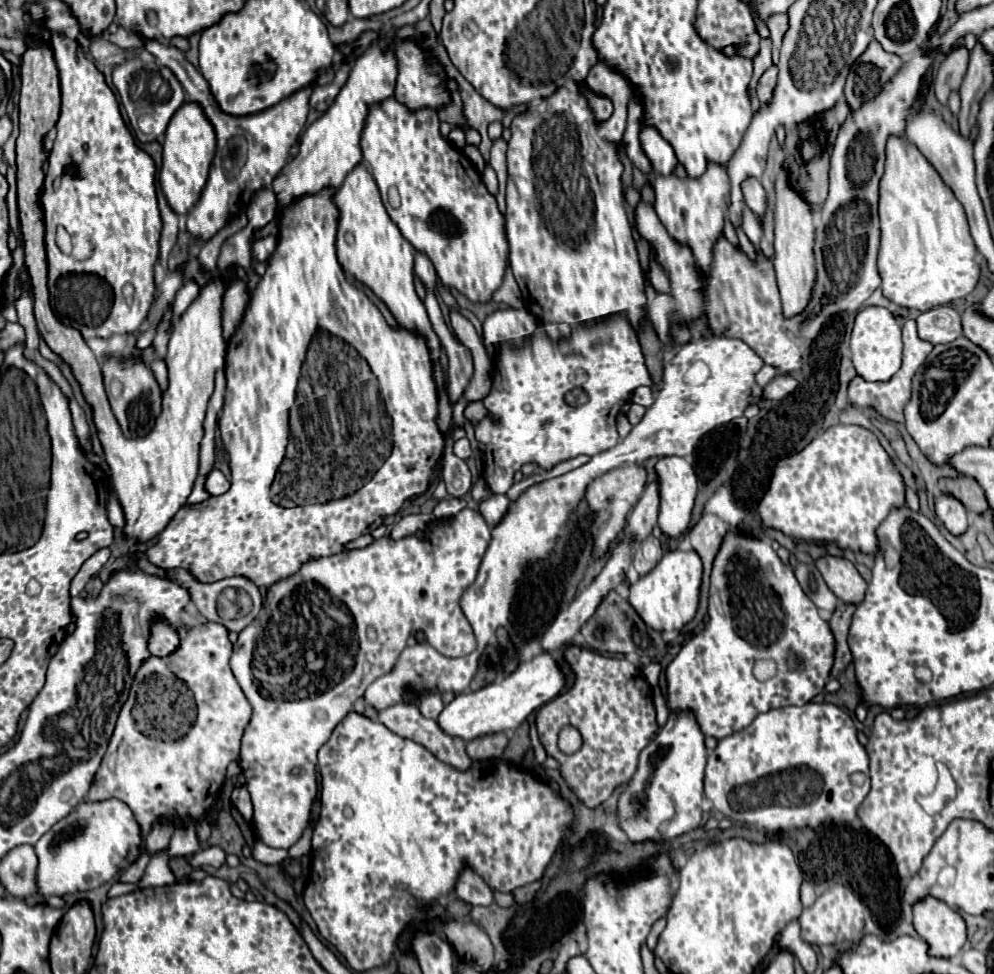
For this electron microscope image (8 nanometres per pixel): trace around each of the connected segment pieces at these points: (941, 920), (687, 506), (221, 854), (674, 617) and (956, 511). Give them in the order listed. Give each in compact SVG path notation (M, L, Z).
M931 895L913 905L913 925L929 943L929 955L935 957L957 955L967 939L963 917L945 901Z
M677 455L661 457L655 463L655 473L657 473L657 485L659 485L659 527L665 535L679 537L689 527L691 509L697 495L697 475L693 467L683 457L677 457Z
M217 845L213 847L207 847L207 849L201 849L197 851L193 857L191 857L191 865L193 869L199 869L203 865L213 865L213 867L221 867L225 863L225 851Z
M669 551L663 555L655 569L651 569L647 575L631 585L629 603L635 607L635 611L639 611L639 617L657 631L683 629L695 617L699 607L701 573L703 563L697 551Z
M941 493L935 499L935 513L953 535L961 535L967 529L967 509L959 499L949 493Z

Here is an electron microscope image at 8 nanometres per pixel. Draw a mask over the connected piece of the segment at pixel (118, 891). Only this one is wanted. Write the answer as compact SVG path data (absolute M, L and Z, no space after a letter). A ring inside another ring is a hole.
M115 882L110 890L108 891L108 898L109 897L116 897L116 896L121 896L130 892L133 892L138 889L138 885L135 884L130 884L130 883L122 883L122 882Z

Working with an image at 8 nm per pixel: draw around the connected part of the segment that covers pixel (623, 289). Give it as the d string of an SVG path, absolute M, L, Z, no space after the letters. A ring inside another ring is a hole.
M602 62L591 68L586 81L589 88L608 96L613 101L615 113L607 123L601 125L595 123L587 99L575 87L559 87L551 97L532 101L526 111L517 115L511 123L513 137L509 141L507 151L509 179L507 179L507 213L505 213L511 269L523 293L525 307L541 323L575 325L623 313L633 325L633 329L639 331L639 325L645 319L645 281L639 267L631 225L627 221L623 207L623 189L621 189L623 165L617 159L617 145L621 143L625 131L628 103L633 95L633 87L627 83L627 79L621 77L621 74L610 71Z

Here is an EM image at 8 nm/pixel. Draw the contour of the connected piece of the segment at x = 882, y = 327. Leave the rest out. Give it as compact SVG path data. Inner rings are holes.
M877 305L863 307L855 317L850 349L851 361L857 369L857 373L863 375L863 379L867 379L867 381L887 381L887 379L891 379L901 367L901 349L903 349L901 327L897 325L893 313L885 307L877 307Z

